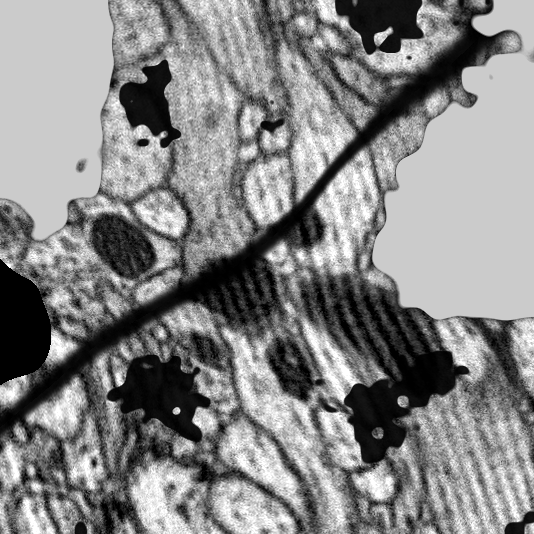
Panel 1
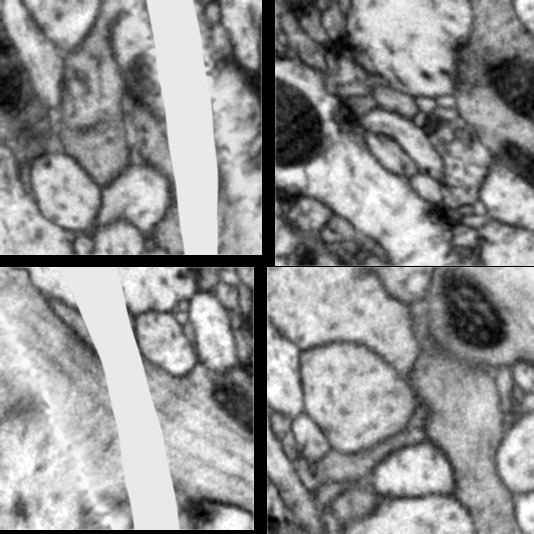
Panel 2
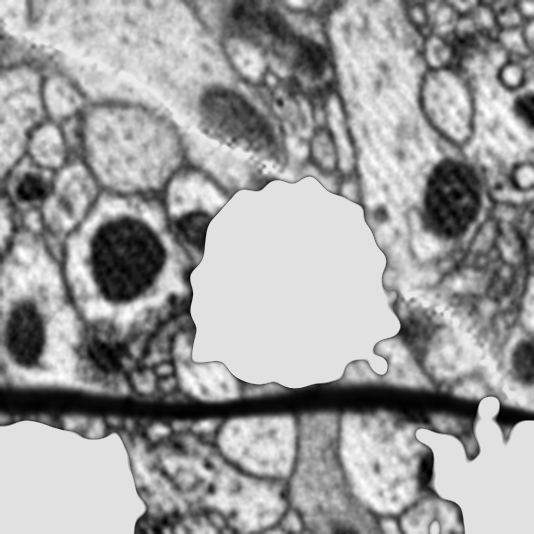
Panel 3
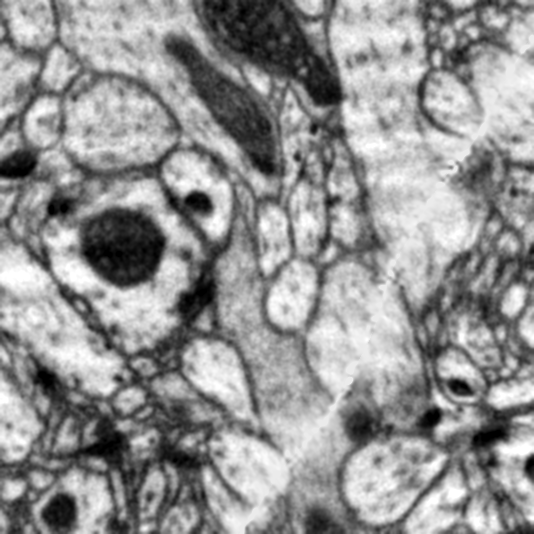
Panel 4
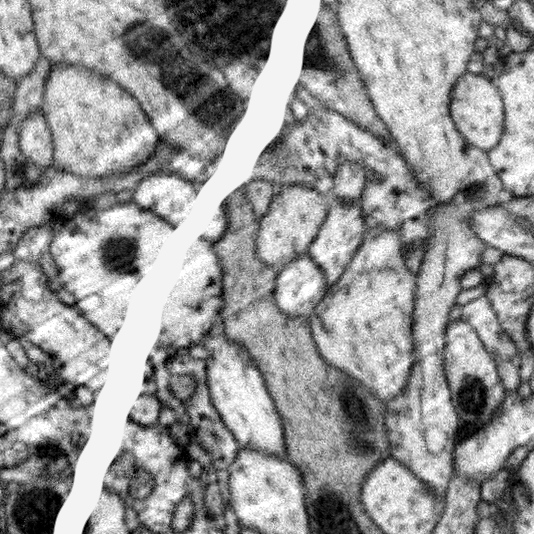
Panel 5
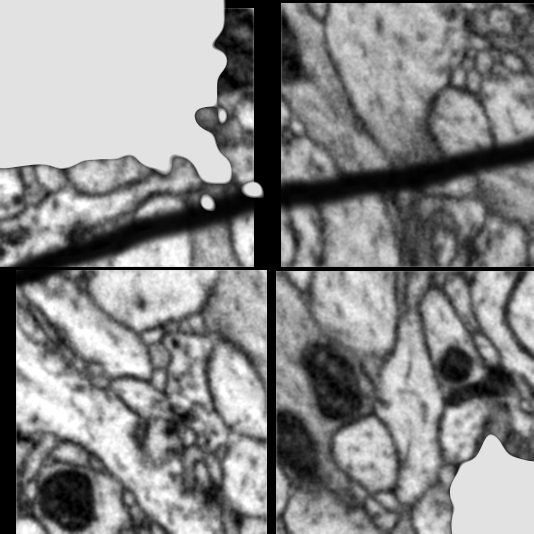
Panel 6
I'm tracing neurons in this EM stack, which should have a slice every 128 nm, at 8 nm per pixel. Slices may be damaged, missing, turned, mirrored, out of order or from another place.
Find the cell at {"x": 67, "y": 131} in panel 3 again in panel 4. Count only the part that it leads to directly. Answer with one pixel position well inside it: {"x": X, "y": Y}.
{"x": 35, "y": 204}

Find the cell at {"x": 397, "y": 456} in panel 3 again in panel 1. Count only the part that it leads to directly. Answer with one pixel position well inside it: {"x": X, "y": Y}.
{"x": 350, "y": 444}

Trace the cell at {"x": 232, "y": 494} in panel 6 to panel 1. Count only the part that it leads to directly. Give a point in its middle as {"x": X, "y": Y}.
{"x": 255, "y": 519}

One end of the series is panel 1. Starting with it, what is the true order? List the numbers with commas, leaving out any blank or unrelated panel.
1, 2, 6, 5, 4, 3

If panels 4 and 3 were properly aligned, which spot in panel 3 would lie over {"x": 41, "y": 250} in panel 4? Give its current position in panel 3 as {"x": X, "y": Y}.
{"x": 69, "y": 271}

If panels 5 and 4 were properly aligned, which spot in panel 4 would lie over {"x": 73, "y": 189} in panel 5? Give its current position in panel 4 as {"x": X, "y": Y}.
{"x": 74, "y": 176}

